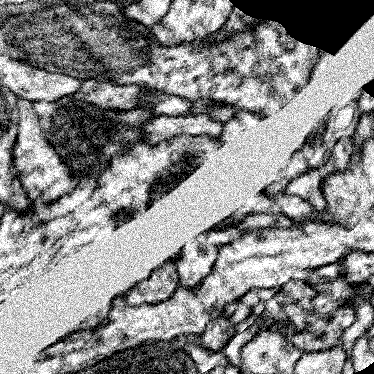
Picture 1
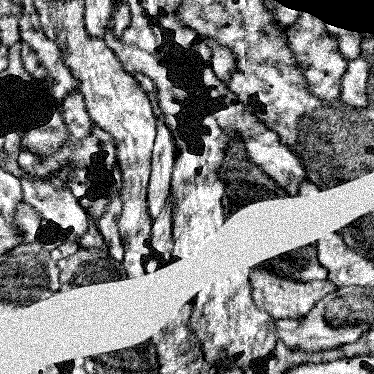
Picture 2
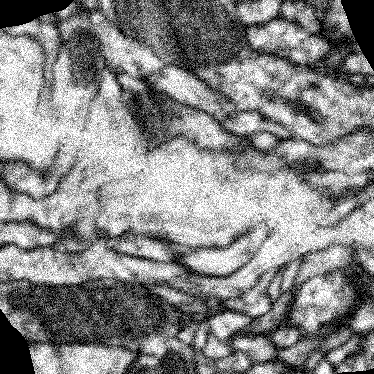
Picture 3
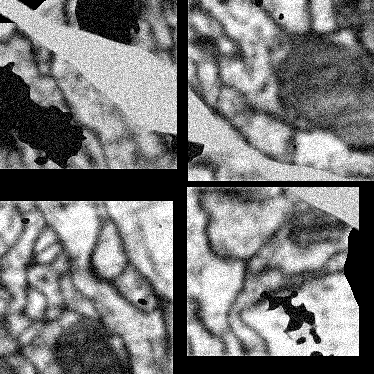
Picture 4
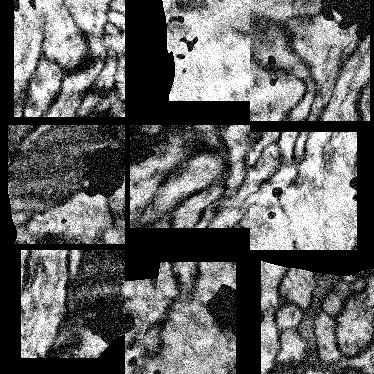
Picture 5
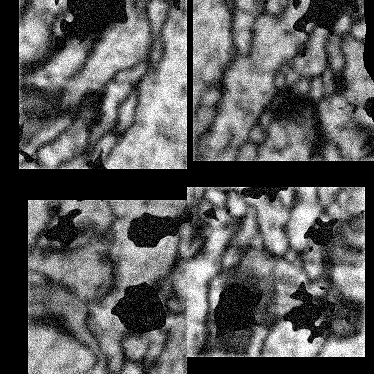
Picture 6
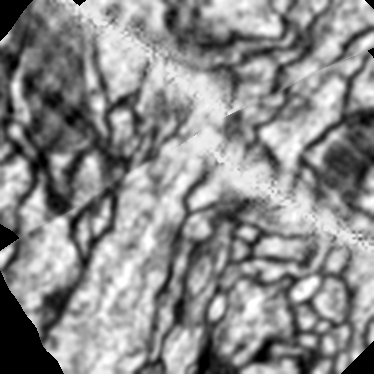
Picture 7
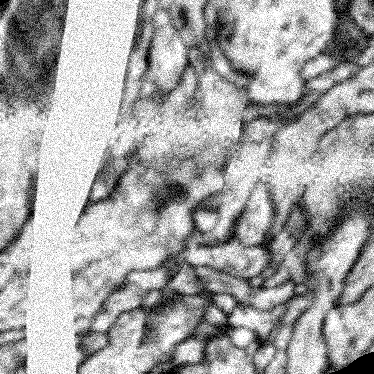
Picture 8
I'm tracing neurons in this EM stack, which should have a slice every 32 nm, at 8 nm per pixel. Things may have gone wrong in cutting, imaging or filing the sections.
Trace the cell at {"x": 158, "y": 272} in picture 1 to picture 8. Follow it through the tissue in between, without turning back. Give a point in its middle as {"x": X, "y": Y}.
{"x": 254, "y": 227}

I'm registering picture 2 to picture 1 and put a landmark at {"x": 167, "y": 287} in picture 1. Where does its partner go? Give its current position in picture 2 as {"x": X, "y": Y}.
{"x": 159, "y": 228}

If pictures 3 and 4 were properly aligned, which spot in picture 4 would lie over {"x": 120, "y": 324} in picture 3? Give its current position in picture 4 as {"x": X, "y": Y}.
{"x": 73, "y": 369}

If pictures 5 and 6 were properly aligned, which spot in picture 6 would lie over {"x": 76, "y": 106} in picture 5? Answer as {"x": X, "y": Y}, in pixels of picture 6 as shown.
{"x": 223, "y": 251}

